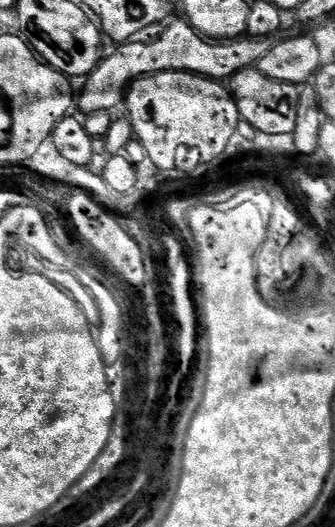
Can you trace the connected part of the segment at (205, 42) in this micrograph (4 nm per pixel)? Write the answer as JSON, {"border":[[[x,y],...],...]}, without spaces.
{"border":[[[187,20],[169,21],[155,36],[147,40],[133,40],[121,42],[115,47],[116,51],[105,53],[104,59],[94,68],[94,72],[87,79],[84,92],[78,96],[78,110],[81,115],[113,112],[125,105],[129,86],[151,74],[162,72],[186,72],[197,74],[203,78],[217,80],[231,80],[235,74],[243,70],[259,67],[262,56],[270,52],[272,42],[263,38],[234,38],[231,40],[217,40],[205,38],[199,34]]]}

